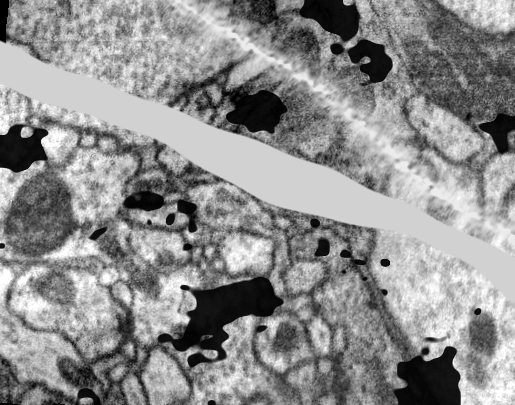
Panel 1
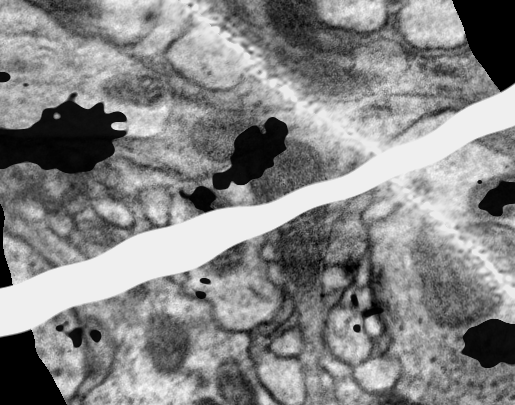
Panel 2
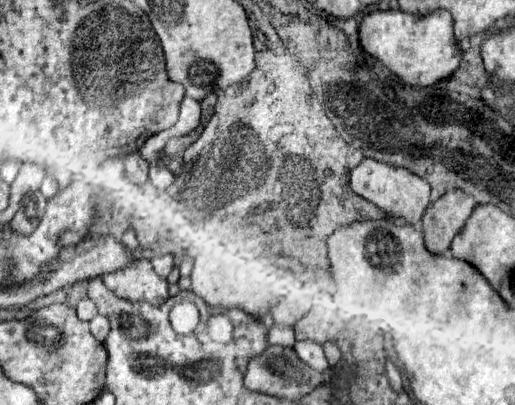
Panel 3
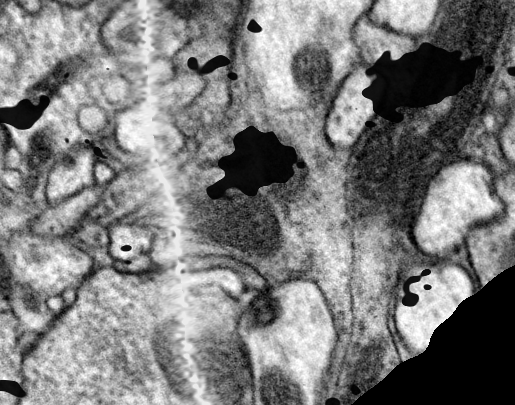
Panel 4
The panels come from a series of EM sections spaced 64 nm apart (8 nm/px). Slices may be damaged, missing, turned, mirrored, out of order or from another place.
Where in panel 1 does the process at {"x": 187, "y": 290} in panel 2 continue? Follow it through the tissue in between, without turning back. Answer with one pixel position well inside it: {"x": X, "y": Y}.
{"x": 244, "y": 252}

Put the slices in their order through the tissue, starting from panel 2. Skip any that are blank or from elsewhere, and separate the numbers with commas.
2, 3, 4, 1

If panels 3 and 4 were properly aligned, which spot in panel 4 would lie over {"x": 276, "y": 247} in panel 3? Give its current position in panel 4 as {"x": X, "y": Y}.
{"x": 229, "y": 124}

